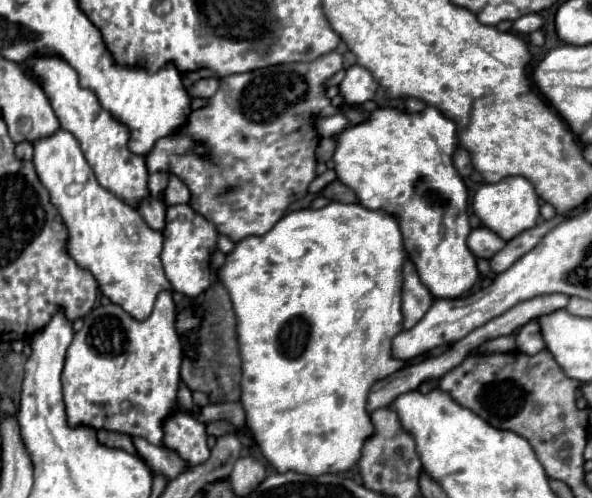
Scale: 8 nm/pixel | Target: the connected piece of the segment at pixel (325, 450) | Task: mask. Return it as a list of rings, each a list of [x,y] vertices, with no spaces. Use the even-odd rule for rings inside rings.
[[[329,203],[323,209],[299,209],[281,217],[271,231],[265,235],[251,235],[235,243],[233,251],[225,255],[223,267],[217,271],[221,285],[229,291],[233,311],[237,315],[237,343],[243,363],[241,379],[241,403],[247,413],[247,427],[253,433],[261,453],[279,471],[297,471],[301,475],[323,475],[351,469],[361,457],[365,439],[373,433],[369,413],[365,409],[369,389],[375,381],[389,377],[403,367],[403,361],[391,357],[391,341],[403,331],[401,313],[401,283],[403,283],[403,261],[407,253],[403,247],[401,231],[397,221],[385,211],[371,211],[359,203]]]

